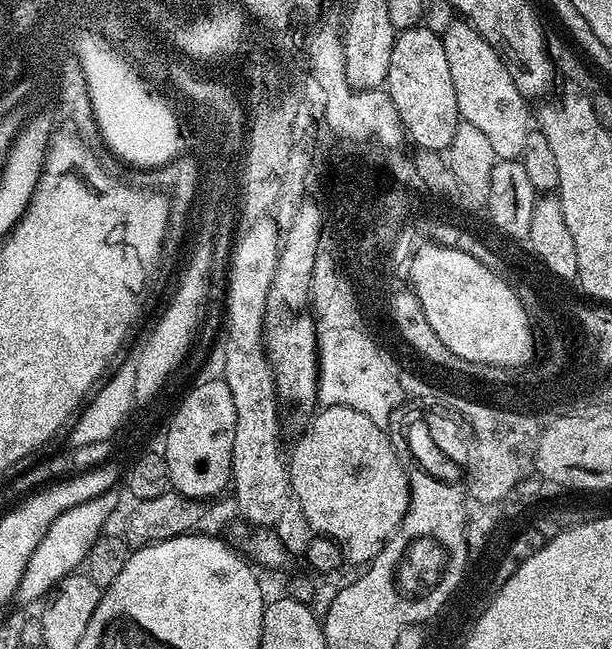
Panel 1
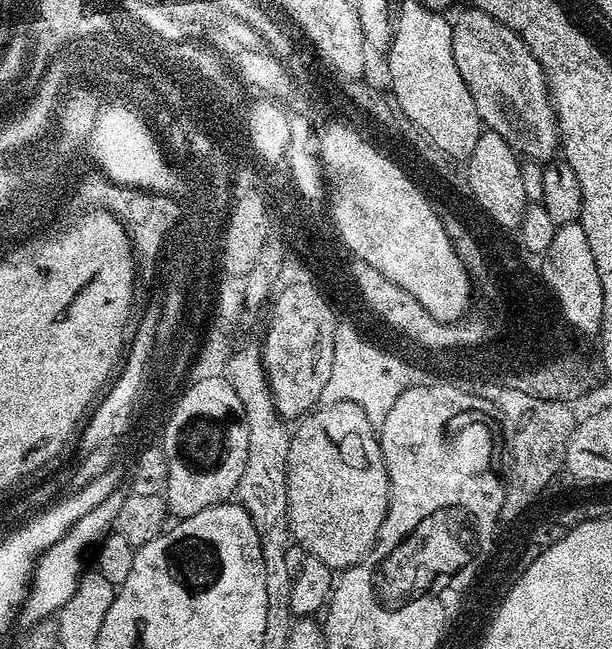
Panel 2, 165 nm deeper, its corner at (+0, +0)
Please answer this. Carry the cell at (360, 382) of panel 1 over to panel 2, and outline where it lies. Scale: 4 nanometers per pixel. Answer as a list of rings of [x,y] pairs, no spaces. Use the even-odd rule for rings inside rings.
[[[344,322],[336,329],[334,338],[334,366],[330,366],[330,379],[326,382],[326,390],[320,395],[324,404],[334,402],[354,402],[354,406],[362,406],[366,418],[370,418],[373,426],[386,422],[386,414],[398,402],[400,388],[404,387],[404,368],[400,368],[401,357],[395,352],[384,356],[384,352],[376,352],[374,342],[363,340],[351,323]]]

